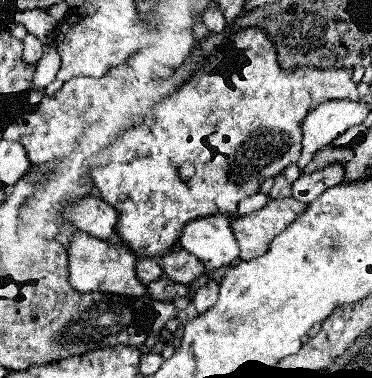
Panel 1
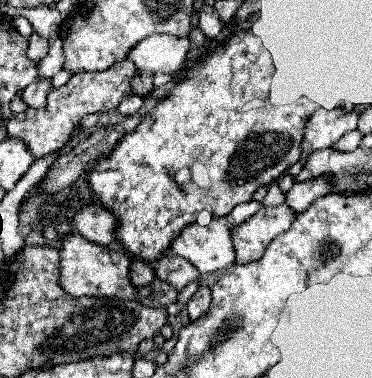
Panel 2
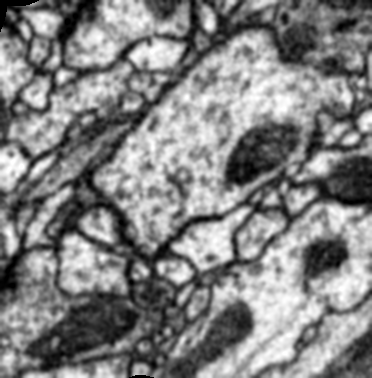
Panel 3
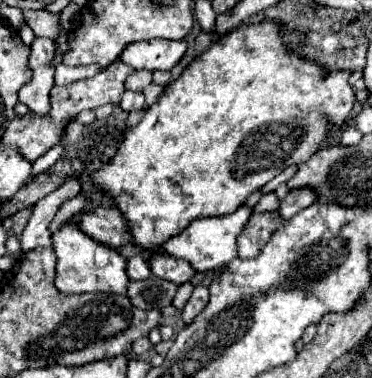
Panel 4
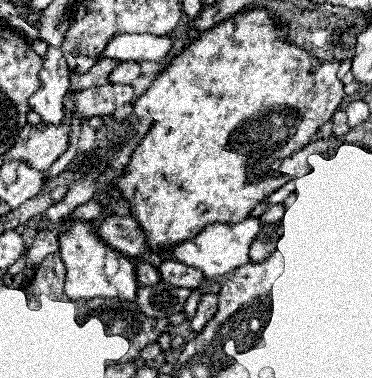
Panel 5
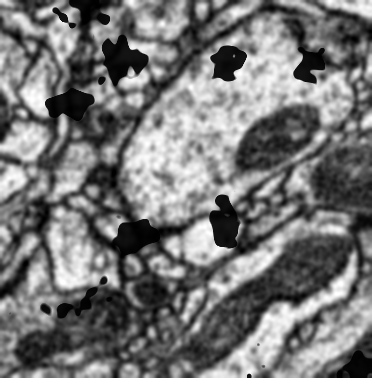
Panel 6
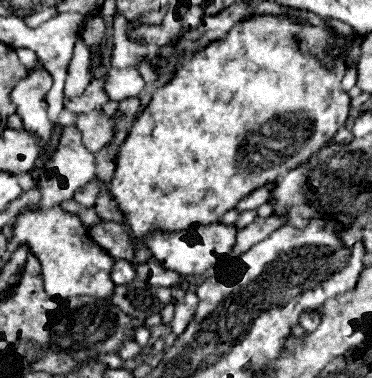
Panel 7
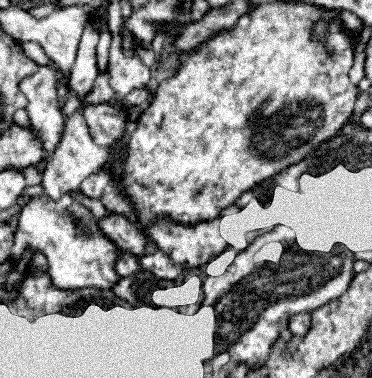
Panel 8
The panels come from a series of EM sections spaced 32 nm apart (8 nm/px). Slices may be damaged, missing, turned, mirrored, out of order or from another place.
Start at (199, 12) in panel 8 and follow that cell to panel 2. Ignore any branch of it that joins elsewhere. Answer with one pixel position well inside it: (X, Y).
(209, 22)

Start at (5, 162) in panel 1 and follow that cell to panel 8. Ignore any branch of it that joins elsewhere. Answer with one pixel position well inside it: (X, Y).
(3, 188)

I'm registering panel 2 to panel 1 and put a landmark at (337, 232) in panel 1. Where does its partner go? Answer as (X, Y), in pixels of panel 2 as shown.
(332, 238)

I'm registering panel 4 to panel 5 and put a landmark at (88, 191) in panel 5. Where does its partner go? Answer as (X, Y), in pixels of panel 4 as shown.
(77, 184)

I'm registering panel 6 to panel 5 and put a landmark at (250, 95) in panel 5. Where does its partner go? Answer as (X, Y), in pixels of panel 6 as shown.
(261, 102)

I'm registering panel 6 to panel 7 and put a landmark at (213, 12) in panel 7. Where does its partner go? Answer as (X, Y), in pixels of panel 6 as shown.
(220, 5)

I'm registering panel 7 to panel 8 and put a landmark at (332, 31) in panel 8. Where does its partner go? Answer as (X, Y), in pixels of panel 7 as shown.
(325, 38)

